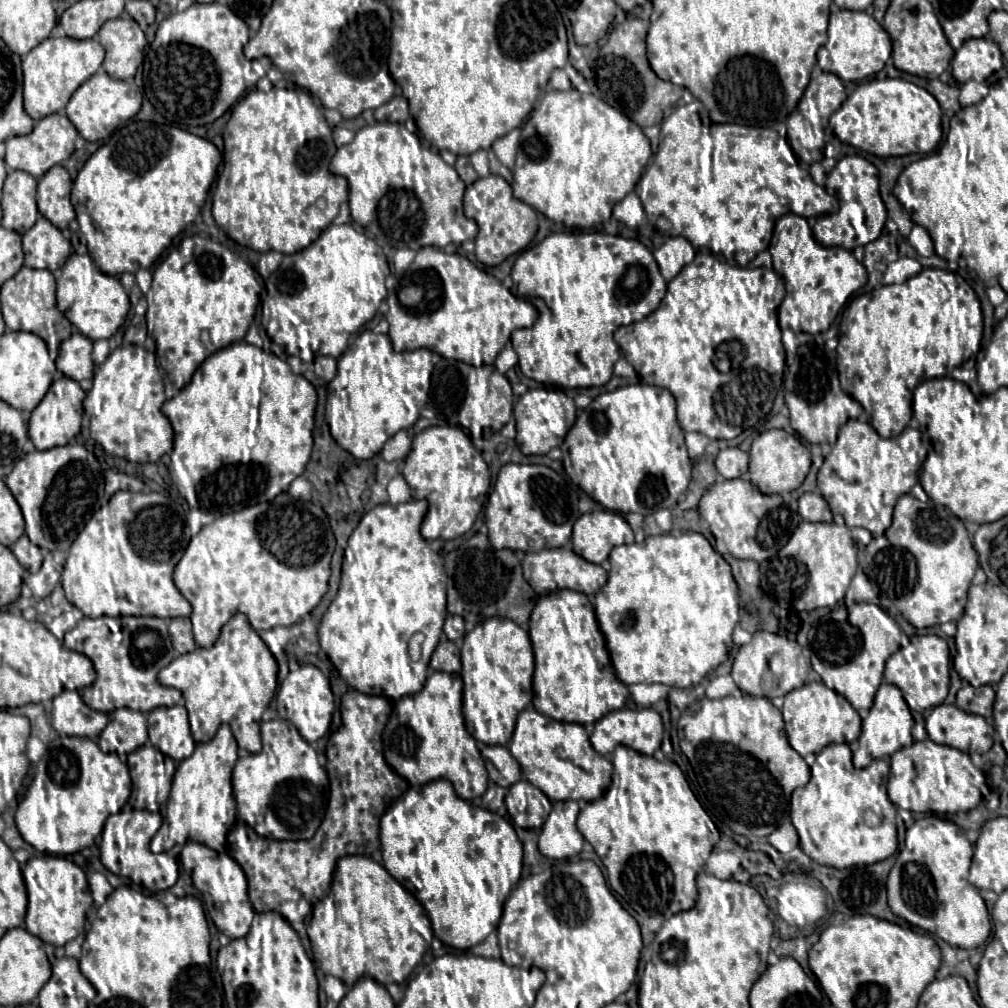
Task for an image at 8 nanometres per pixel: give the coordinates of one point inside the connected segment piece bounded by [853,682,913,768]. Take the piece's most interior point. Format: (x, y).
(888, 727)

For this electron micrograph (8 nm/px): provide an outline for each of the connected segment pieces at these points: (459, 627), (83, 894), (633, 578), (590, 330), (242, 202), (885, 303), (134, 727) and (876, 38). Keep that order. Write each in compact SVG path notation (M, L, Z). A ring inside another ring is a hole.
M447 616L445 618L445 628L443 628L443 632L445 632L445 636L449 638L449 640L457 640L457 638L461 638L463 634L465 634L465 626L463 626L463 618L461 616Z
M37 856L31 858L23 868L23 878L27 884L27 930L53 946L65 946L69 940L77 938L85 930L87 910L93 904L91 890L85 872L63 856Z
M663 534L649 536L643 544L615 546L609 554L609 564L611 570L607 586L603 586L595 596L595 616L599 630L605 636L613 672L623 684L659 682L673 688L689 688L699 684L703 676L727 660L732 634L740 616L737 584L733 580L731 566L713 550L703 534Z
M563 232L563 234L551 234L543 242L535 244L535 246L531 246L531 248L527 248L527 250L523 250L519 254L519 258L513 264L511 278L513 278L513 284L515 284L517 296L525 298L525 300L533 300L533 305L539 310L540 314L539 319L531 328L517 329L511 335L512 346L515 348L515 352L519 354L519 368L521 368L521 372L527 378L533 378L536 382L547 384L547 386L559 386L559 388L591 388L607 384L609 378L613 376L615 362L621 358L619 346L613 340L613 332L619 326L627 326L627 324L633 324L637 320L643 320L645 316L649 316L653 310L657 310L657 306L661 304L661 300L663 300L663 296L667 292L667 282L663 280L653 254L641 242L627 240L627 238L621 238L621 236L609 236L609 234L603 234L603 232L583 232L583 234L567 234L567 232Z
M269 71L261 78L261 90L249 90L243 100L233 106L231 118L223 130L223 140L222 156L225 160L213 194L212 215L229 238L235 242L239 240L237 244L241 246L257 252L275 250L281 254L295 254L319 238L339 214L339 204L347 200L347 180L329 172L329 162L337 148L320 107L303 88L279 88L269 92Z
M923 268L907 282L881 286L869 298L855 298L845 308L839 325L837 347L837 371L841 387L865 408L869 424L879 436L895 438L907 428L913 416L913 390L923 380L949 376L959 364L977 354L981 336L983 316L973 288L959 274L937 268Z
M121 708L109 714L109 724L99 736L99 746L105 753L115 753L125 758L129 752L143 746L147 740L147 718L141 712Z
M839 10L829 18L829 40L817 52L817 66L823 72L831 72L841 80L849 82L877 74L879 70L883 70L889 56L891 56L891 38L873 16L869 16L867 12Z

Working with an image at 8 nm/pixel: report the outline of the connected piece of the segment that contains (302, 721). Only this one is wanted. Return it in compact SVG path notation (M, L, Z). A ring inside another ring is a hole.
M305 664L299 670L289 672L289 676L279 686L277 700L285 706L285 718L291 724L295 724L295 728L299 730L299 734L307 742L315 742L327 734L329 724L331 724L331 716L335 710L335 700L333 700L331 688L329 688L329 680L321 674L319 668Z

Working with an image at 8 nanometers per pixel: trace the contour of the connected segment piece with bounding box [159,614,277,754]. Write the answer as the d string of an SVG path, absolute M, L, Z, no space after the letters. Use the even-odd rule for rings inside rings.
M235 614L221 628L215 646L197 648L195 652L175 658L159 672L159 682L183 692L191 734L197 742L209 742L221 724L229 724L233 726L239 748L251 754L261 750L259 724L277 690L277 662L259 634L251 628L247 616Z

